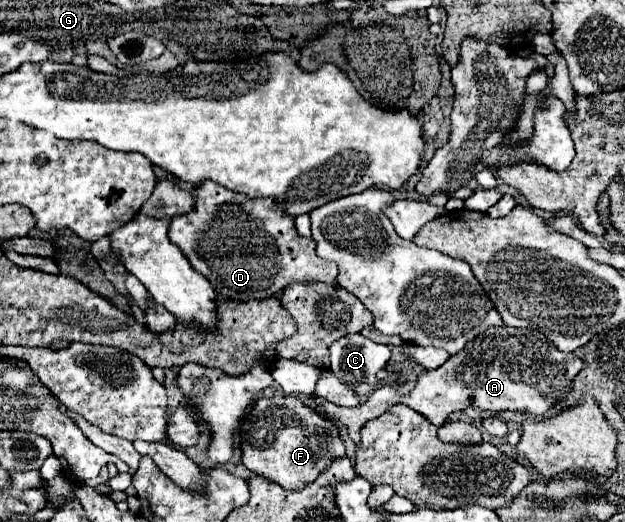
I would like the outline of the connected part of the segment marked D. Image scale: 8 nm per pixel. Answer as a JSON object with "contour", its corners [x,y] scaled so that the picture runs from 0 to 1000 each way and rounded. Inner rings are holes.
{"contour":[[[326,349],[326,356],[317,356],[307,372],[314,379],[310,402],[288,418],[275,418],[269,437],[269,456],[291,479],[307,513],[336,536],[339,552],[349,559],[355,575],[397,579],[397,575],[422,575],[432,567],[448,567],[448,556],[454,556],[467,540],[480,540],[490,548],[502,540],[541,548],[538,506],[518,502],[512,490],[506,490],[506,467],[499,460],[483,456],[474,444],[470,421],[461,418],[458,410],[448,410],[448,402],[438,398],[435,379],[397,383],[390,379],[390,372],[358,364],[358,356],[346,356],[342,349]]]}

